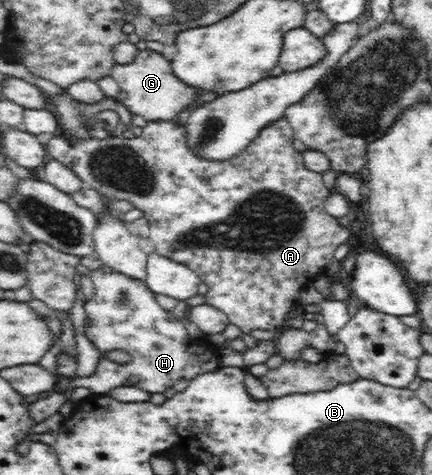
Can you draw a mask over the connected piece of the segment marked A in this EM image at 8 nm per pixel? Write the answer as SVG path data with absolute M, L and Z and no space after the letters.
M285 117L277 119L269 123L260 130L260 133L254 138L252 144L240 155L226 159L224 161L208 161L200 159L195 153L188 148L186 144L186 128L179 126L174 121L148 122L143 127L143 132L139 137L120 138L112 136L106 139L96 138L68 138L66 136L52 137L48 139L46 153L51 159L59 161L62 165L69 167L87 187L99 191L106 201L113 202L116 200L130 201L136 209L142 211L143 217L148 221L150 235L147 245L158 254L173 259L176 262L183 263L188 266L196 275L200 277L201 282L206 285L208 292L205 295L206 303L223 311L229 319L229 323L237 325L242 332L249 334L253 329L262 329L262 331L274 331L274 329L284 325L284 319L290 311L297 308L299 292L303 288L312 285L314 279L324 272L326 265L334 258L334 251L342 244L350 239L350 232L344 226L338 224L338 220L332 217L326 209L324 202L331 193L324 182L322 182L322 174L312 171L304 164L304 156L302 152L296 151L293 147L294 130L290 126L290 122Z

